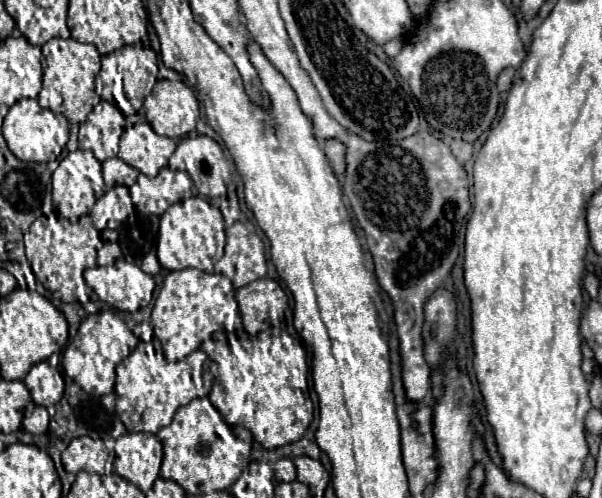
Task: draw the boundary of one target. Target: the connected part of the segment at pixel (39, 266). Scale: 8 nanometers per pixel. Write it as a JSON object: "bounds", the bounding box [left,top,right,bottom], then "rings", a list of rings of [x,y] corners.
{"bounds":[24,192,103,304],"rings":[[[51,192],[44,196],[50,198],[44,198],[42,202],[42,215],[32,222],[28,234],[24,234],[28,262],[44,288],[52,293],[62,292],[62,302],[84,304],[90,299],[83,274],[86,269],[96,266],[97,250],[103,246],[103,241],[88,215],[76,220],[76,223],[72,220],[70,224],[68,219],[54,212]]]}

